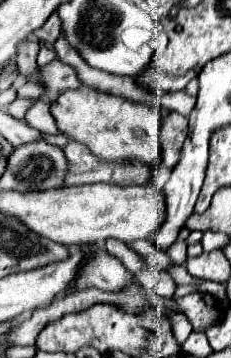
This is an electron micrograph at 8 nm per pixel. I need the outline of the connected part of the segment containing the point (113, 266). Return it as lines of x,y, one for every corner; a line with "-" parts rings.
91,247
91,251
99,251
99,255
95,255
95,263
83,271
83,279
79,279
79,287
75,289
97,287
101,291
123,291
125,287
137,285
133,275
121,265
119,259
111,257
99,247

